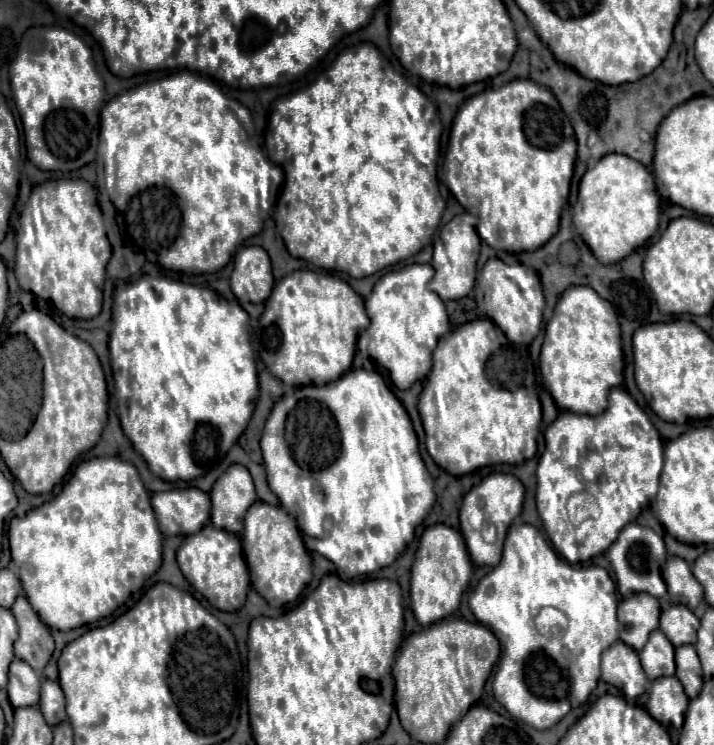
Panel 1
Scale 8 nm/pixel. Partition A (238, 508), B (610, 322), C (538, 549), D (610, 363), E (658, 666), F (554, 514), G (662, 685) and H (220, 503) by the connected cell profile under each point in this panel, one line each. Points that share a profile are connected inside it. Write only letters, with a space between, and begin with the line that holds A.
A H
B D
C
E
F
G

